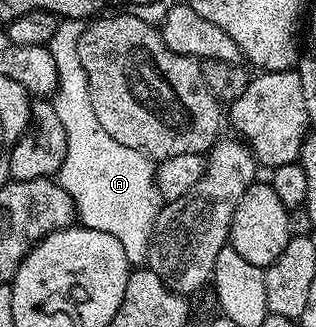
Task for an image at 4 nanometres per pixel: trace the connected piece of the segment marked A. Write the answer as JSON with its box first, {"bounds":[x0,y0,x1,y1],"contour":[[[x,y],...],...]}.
{"bounds":[49,18,161,264],"contour":[[[64,18],[53,32],[49,49],[53,56],[53,64],[57,64],[57,84],[53,101],[57,108],[57,116],[65,128],[65,160],[61,164],[57,181],[75,205],[75,213],[82,225],[93,228],[97,232],[109,232],[109,236],[117,236],[121,240],[121,248],[125,248],[128,263],[143,264],[147,260],[147,244],[151,241],[151,229],[155,226],[155,217],[161,209],[159,187],[155,185],[157,166],[146,154],[133,148],[125,148],[125,144],[117,144],[93,112],[93,104],[89,100],[89,84],[85,76],[85,68],[81,64],[81,56],[77,53],[77,44],[81,40],[81,32],[85,25],[81,18]]]}

